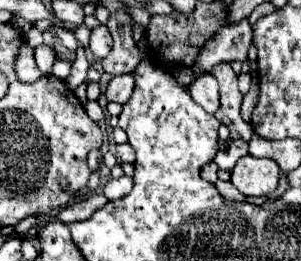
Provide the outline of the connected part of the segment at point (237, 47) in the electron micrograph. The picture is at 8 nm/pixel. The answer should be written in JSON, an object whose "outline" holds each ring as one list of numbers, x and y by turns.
{"outline":[[249,20,237,22,237,26,223,26,215,38,211,38,197,62,193,66,195,74,201,76,205,70,211,70,217,62,233,62,233,60,247,60,247,50,251,46,251,24]]}

